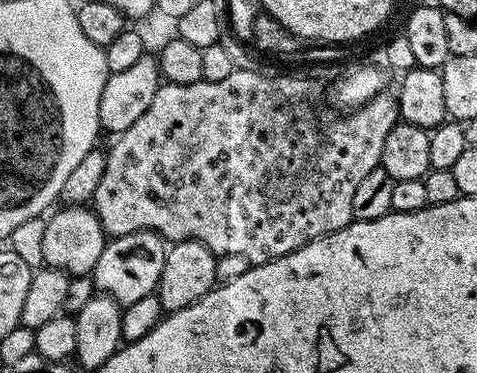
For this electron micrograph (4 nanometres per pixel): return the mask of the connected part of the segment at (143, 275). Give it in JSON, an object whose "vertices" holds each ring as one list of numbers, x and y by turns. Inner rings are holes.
{"vertices":[[150,230,132,232,119,238,111,237,104,252,100,252,100,260,96,260,92,271,95,291,106,294,123,308,128,304,136,304,136,300,144,300,144,296,158,289,167,249,167,243]]}

